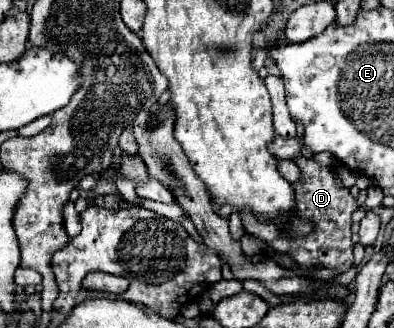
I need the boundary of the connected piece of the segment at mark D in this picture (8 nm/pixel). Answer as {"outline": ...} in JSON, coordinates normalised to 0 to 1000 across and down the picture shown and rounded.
{"outline":[[[756,476],[751,500],[766,518],[766,555],[746,561],[751,579],[751,646],[766,665],[797,671],[802,695],[787,720],[777,720],[772,738],[751,738],[751,732],[726,732],[726,720],[706,720],[706,683],[695,677],[655,677],[645,671],[645,659],[635,659],[635,646],[609,646],[614,659],[614,683],[624,695],[629,713],[680,738],[701,768],[726,768],[736,774],[751,805],[761,811],[761,823],[777,823],[787,811],[827,811],[827,817],[858,817],[863,829],[883,823],[898,805],[898,780],[893,780],[893,652],[909,640],[909,616],[904,604],[893,604],[888,579],[863,555],[863,543],[853,543],[843,530],[838,506],[817,506],[802,500],[792,482],[772,482]]]}

